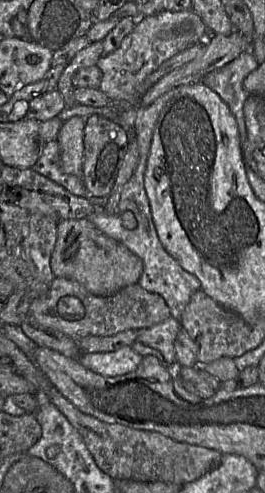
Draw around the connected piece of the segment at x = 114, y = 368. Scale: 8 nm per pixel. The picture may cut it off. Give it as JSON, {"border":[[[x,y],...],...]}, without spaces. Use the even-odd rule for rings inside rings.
{"border":[[[126,346],[110,352],[90,353],[82,351],[77,358],[83,366],[91,371],[115,377],[136,370],[143,356],[135,352],[132,346]]]}

